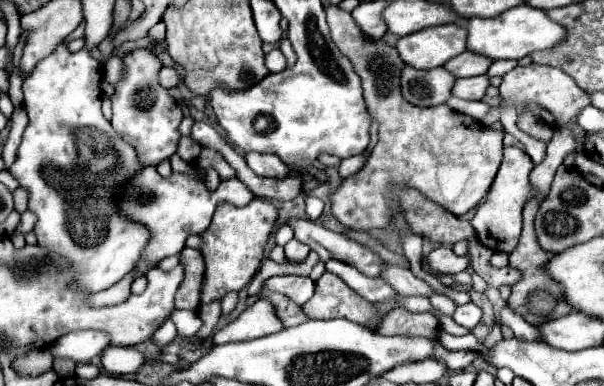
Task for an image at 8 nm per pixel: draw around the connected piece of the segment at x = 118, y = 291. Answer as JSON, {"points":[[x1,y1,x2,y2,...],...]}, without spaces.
{"points":[[131,271,131,273,127,273,127,275,125,275,117,285,113,285,113,287,109,287,109,289,105,289,105,291,93,293,93,295,89,297,91,305,103,307,103,305,115,305,115,303,121,303,123,299,127,299,127,297,131,295,129,287,131,287,133,279,139,277,139,275,141,275,139,271]]}

